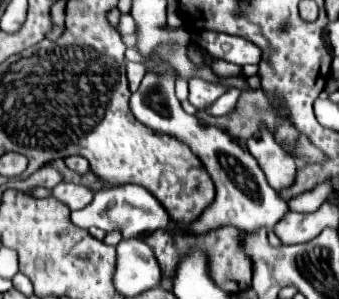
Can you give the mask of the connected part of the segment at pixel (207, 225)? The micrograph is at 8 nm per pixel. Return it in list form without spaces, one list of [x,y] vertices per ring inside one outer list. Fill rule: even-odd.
[[[147,74],[139,86],[139,90],[131,96],[131,112],[133,116],[143,122],[145,126],[171,134],[185,144],[191,146],[191,150],[201,158],[205,170],[215,182],[217,196],[213,206],[205,210],[205,214],[193,224],[193,232],[205,232],[217,226],[237,226],[245,232],[257,232],[261,228],[273,230],[275,224],[289,212],[287,202],[283,202],[277,192],[269,186],[265,174],[261,172],[257,160],[249,154],[247,146],[239,138],[231,138],[229,134],[221,132],[219,128],[213,126],[203,126],[197,116],[189,116],[183,112],[175,90],[173,90],[173,78],[157,78],[153,74]],[[241,186],[241,188],[239,188]]]

